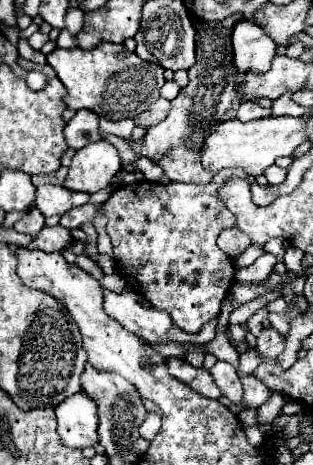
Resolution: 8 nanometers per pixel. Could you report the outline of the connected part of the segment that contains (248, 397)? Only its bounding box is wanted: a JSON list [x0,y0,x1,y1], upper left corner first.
[229,376,271,414]

